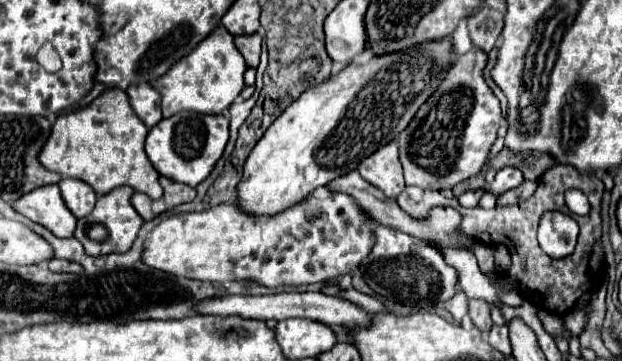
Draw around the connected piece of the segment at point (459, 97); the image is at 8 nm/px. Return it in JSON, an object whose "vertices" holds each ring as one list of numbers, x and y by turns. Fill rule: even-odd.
{"vertices":[[473,47,469,53,459,55,447,77,443,79,443,83,439,85,439,89,431,95,429,103,425,103,415,119,409,123,409,127,405,131,401,131,401,135,397,137,399,143,399,155,401,155,401,165,405,171,405,183,407,185,415,185,415,187,423,187,423,189,451,189,453,185,461,183,463,179,475,175,481,171,481,167,485,165,489,151,497,139,497,131,501,125,501,105,499,99,493,95,493,91,489,89,489,85,483,79,483,69,487,65,487,53,481,51,479,47]]}

